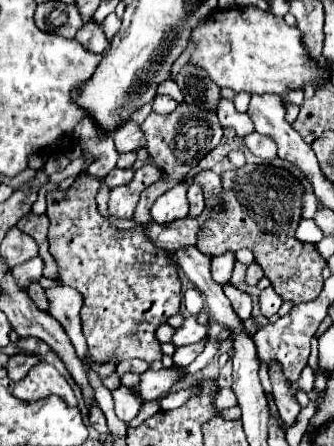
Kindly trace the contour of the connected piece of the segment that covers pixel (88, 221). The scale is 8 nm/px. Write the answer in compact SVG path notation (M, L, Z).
M113 169L107 173L105 179L97 179L89 173L81 173L75 177L73 185L67 191L49 191L47 193L47 217L51 221L49 227L49 253L53 255L59 277L57 281L61 285L69 285L77 289L83 295L83 309L81 309L81 321L83 321L83 335L89 345L91 359L97 365L107 363L109 359L143 359L147 363L159 361L163 357L161 343L157 339L159 325L167 323L171 315L175 315L181 307L181 281L177 275L175 263L169 259L169 251L157 247L145 227L139 225L127 231L119 231L111 227L103 215L97 209L97 193L101 185L115 187L125 185L133 177L133 171L127 169Z

